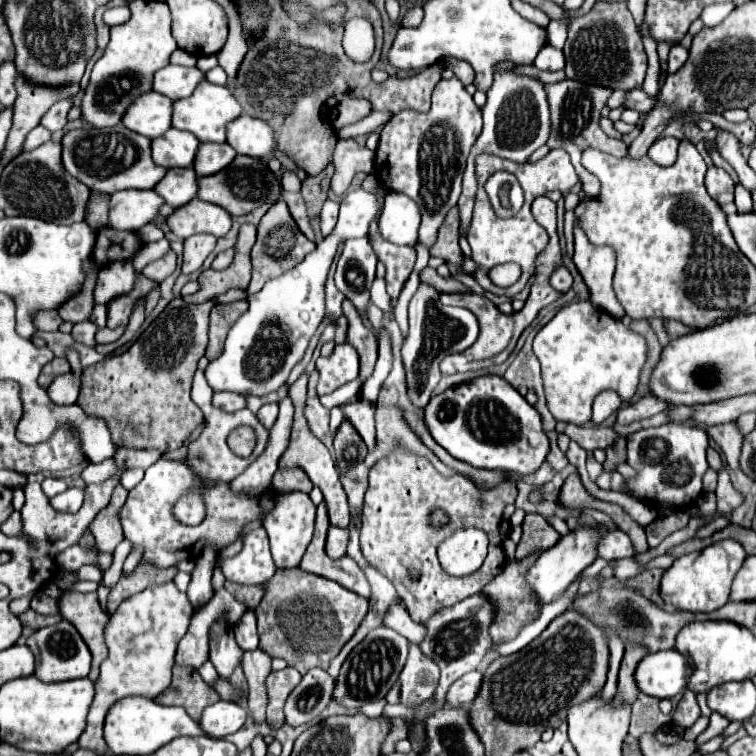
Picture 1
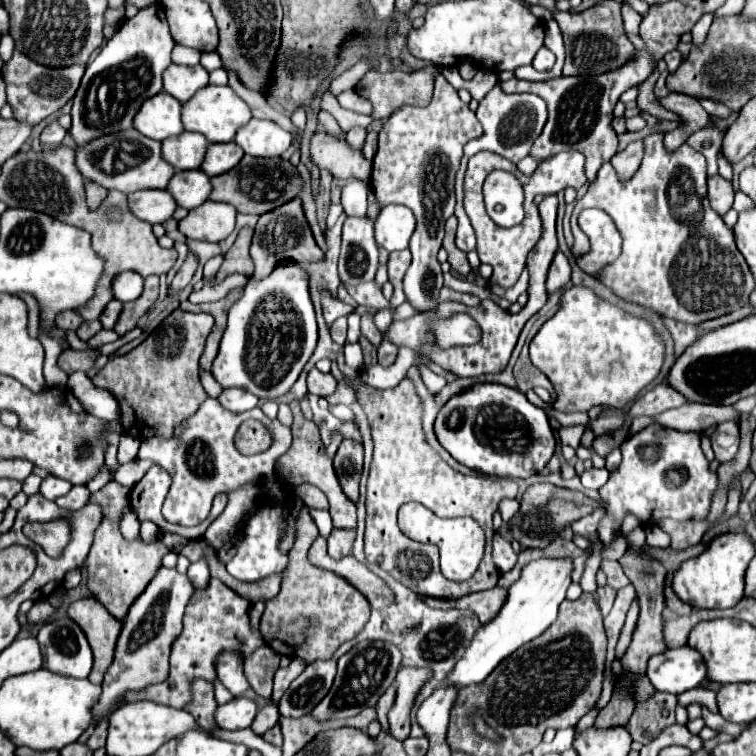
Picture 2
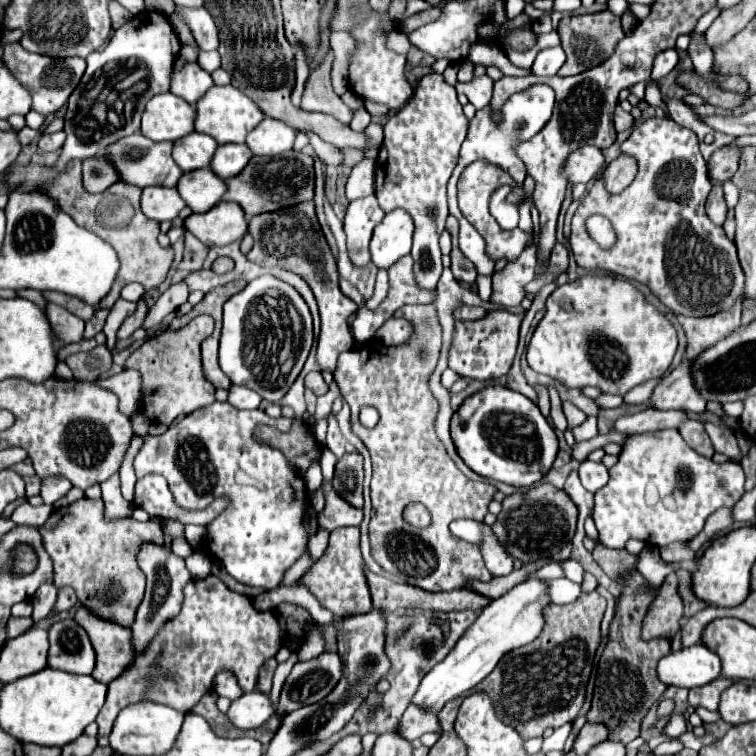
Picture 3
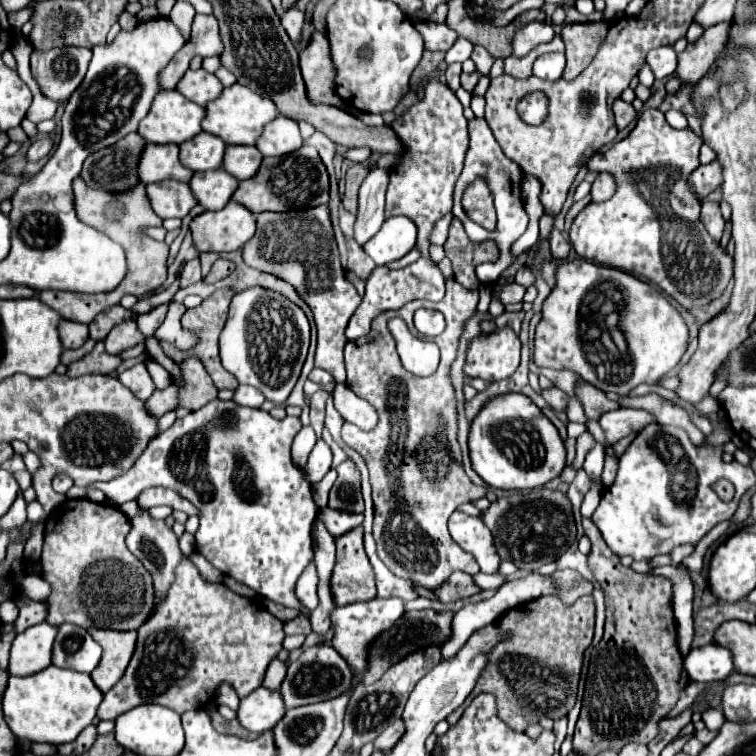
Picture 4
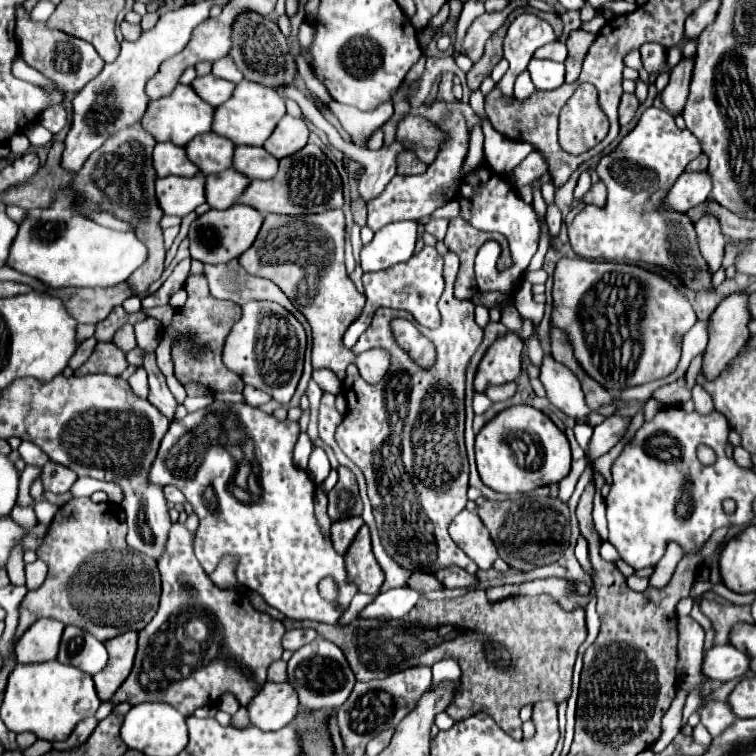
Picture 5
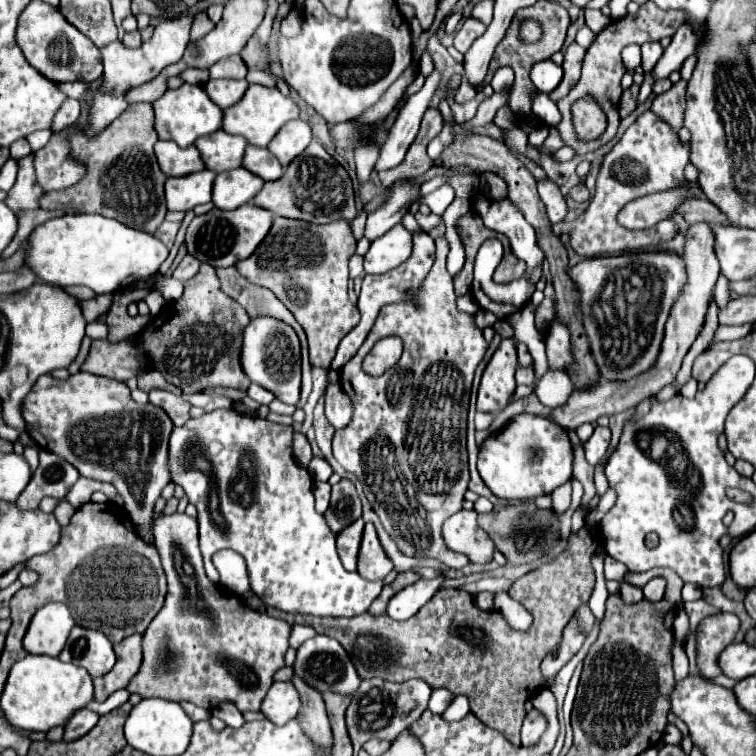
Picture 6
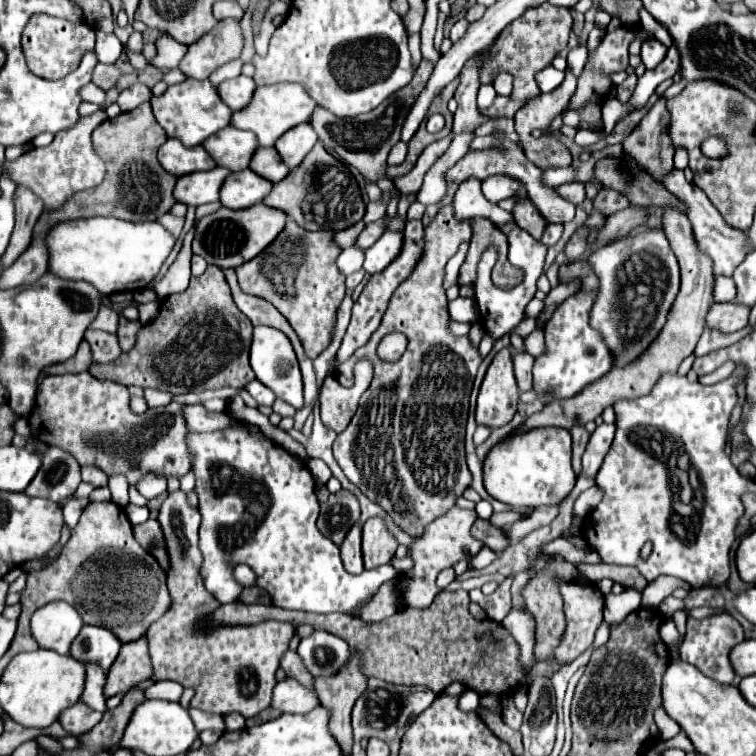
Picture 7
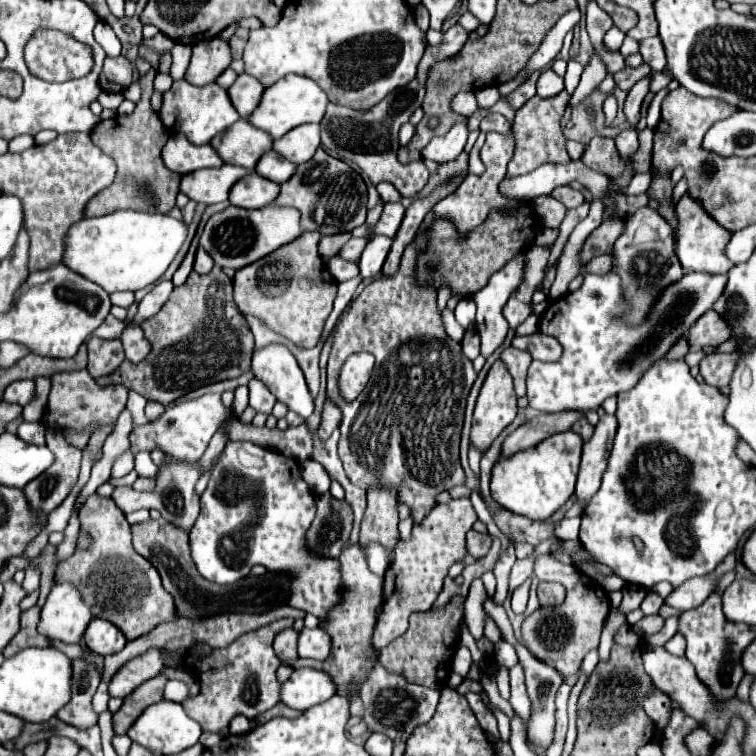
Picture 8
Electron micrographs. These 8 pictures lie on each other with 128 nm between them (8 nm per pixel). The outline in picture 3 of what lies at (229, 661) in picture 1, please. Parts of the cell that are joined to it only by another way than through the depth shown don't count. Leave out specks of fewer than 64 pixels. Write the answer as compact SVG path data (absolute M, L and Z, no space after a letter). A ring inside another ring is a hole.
M220 672L214 680L214 690L218 696L224 696L224 698L230 698L230 700L236 700L240 698L244 692L242 688L236 684L236 678L228 672Z

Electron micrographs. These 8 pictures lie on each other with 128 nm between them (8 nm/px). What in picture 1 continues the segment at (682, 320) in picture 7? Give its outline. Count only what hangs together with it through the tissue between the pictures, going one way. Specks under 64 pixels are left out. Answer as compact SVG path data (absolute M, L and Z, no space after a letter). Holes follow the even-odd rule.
M716 166L708 168L706 190L720 206L734 202L734 182L722 168L716 168Z

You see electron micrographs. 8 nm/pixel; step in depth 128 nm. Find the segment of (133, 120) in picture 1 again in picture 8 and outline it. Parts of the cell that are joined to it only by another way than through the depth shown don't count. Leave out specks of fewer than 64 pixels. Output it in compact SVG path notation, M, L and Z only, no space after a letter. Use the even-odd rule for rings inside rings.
M178 80L164 94L164 104L160 110L162 124L172 132L184 132L192 144L208 144L216 134L228 130L236 120L240 120L228 92L216 82L206 86L194 86L186 80Z

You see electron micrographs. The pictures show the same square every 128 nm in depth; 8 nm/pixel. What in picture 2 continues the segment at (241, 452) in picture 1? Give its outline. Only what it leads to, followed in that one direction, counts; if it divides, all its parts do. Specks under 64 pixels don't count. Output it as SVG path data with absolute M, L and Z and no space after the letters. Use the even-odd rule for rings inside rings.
M246 420L238 434L236 434L236 448L242 454L256 454L264 452L272 444L272 434L268 428L264 428L262 422L256 420Z

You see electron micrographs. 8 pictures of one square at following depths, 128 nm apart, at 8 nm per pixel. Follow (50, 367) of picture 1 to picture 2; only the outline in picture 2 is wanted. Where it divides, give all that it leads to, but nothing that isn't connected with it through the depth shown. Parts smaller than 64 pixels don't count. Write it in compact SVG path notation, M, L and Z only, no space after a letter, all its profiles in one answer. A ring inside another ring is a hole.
M64 350L62 356L58 358L58 366L66 372L66 374L72 374L76 370L82 370L82 372L88 372L94 368L96 360L98 360L100 352L98 350Z

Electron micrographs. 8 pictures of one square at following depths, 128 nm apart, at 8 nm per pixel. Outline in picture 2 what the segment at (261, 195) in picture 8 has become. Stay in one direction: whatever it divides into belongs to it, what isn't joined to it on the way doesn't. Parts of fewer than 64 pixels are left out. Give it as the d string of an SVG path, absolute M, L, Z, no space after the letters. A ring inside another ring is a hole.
M188 170L188 172L176 172L168 184L168 190L178 200L178 206L192 210L210 198L212 184L206 172Z

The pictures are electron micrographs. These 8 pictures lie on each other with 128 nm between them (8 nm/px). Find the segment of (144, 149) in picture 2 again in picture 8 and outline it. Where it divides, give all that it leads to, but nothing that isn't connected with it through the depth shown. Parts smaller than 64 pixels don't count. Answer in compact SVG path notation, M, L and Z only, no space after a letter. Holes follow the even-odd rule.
M182 132L170 134L162 150L162 160L172 172L178 174L188 174L200 168L218 168L224 164L210 144L196 146L188 142L188 138Z

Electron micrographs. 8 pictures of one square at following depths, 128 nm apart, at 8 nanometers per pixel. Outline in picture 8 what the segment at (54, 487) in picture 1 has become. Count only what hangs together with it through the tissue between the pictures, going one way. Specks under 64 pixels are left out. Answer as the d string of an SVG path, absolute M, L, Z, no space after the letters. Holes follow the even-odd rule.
M46 430L46 444L56 444L56 464L24 488L28 506L40 514L48 514L60 506L80 474L80 450L70 446L60 430Z

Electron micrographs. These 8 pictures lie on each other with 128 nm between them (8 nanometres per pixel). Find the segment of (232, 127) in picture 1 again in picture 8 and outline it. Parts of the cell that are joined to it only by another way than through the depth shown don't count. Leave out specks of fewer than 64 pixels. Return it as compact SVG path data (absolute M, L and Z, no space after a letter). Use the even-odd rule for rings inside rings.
M302 124L274 142L274 150L294 164L308 162L320 146L320 124Z

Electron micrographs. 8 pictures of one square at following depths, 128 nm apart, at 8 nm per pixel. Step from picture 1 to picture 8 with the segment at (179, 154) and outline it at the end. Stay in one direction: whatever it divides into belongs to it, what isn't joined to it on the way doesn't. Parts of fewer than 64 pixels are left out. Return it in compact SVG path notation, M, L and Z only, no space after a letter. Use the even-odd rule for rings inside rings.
M238 120L210 144L220 152L220 158L226 164L254 170L262 154L272 150L272 142L274 140L268 132L252 126L248 120Z

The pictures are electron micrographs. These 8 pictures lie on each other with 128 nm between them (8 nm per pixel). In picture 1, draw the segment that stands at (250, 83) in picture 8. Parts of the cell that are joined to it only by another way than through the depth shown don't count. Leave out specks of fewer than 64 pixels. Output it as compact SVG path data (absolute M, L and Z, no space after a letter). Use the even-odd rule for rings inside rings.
M168 64L166 68L160 68L156 72L154 90L164 96L170 96L170 100L180 100L180 98L192 96L192 92L204 78L206 74L200 68Z

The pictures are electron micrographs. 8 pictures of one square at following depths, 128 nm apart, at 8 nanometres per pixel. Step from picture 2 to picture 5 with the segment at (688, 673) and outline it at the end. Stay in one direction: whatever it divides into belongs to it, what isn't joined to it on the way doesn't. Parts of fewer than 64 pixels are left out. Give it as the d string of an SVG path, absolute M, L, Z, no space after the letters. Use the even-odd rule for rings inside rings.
M732 644L726 646L714 646L712 650L706 652L704 662L702 662L702 672L720 682L728 682L734 678L744 676L750 670L750 658L734 648Z

